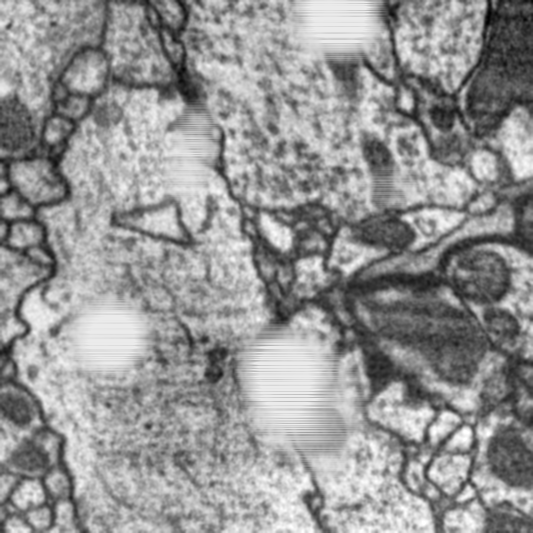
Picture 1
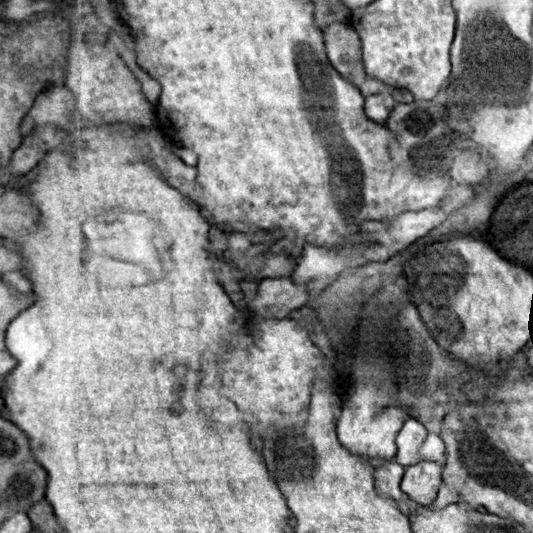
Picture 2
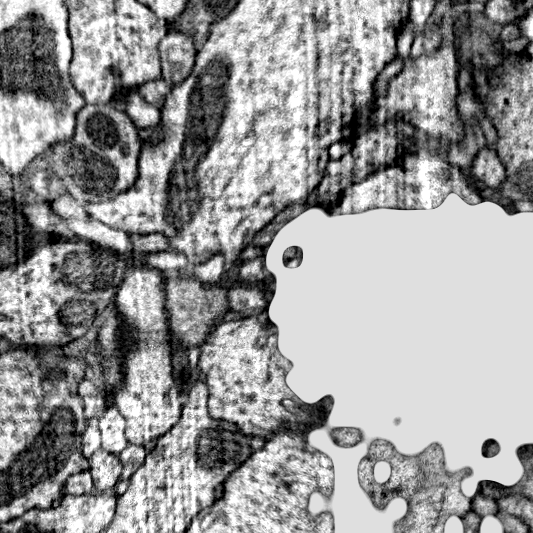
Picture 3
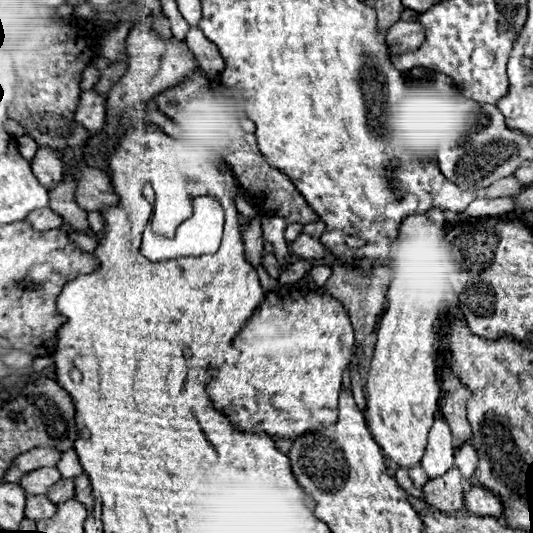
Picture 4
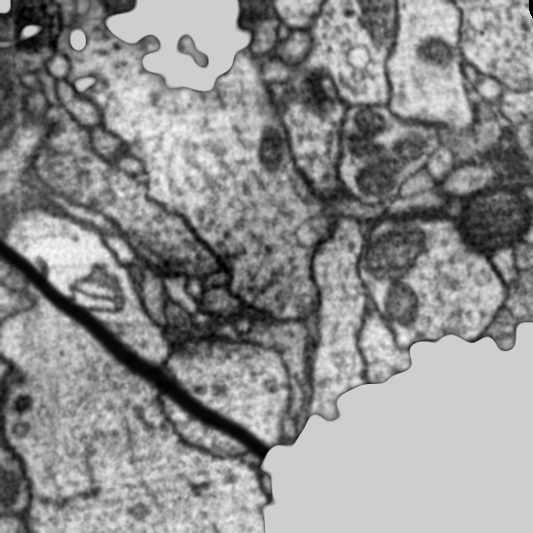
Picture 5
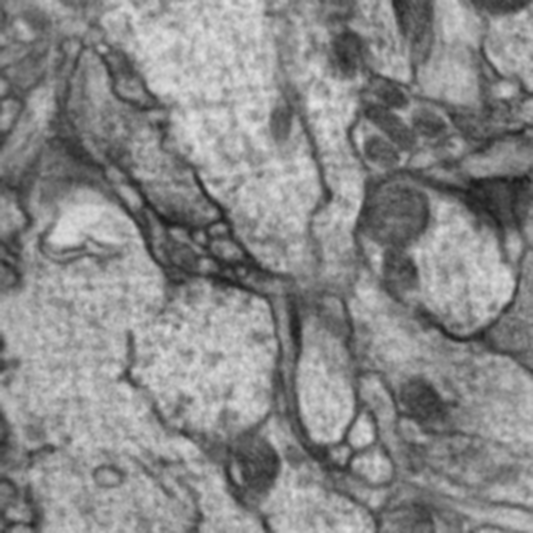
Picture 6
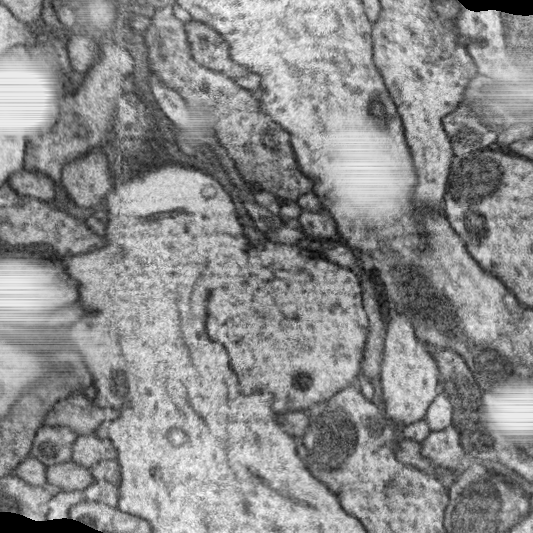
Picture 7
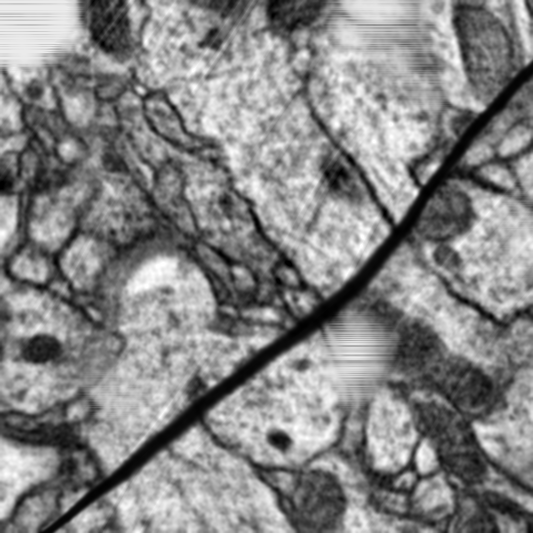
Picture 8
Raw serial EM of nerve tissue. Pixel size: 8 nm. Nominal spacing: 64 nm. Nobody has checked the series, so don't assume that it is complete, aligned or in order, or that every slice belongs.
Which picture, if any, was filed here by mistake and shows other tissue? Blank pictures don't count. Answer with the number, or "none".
none

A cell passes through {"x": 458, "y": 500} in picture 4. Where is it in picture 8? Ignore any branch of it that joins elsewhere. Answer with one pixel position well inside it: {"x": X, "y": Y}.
{"x": 431, "y": 497}

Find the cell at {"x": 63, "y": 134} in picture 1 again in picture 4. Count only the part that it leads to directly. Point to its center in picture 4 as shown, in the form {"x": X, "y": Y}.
{"x": 91, "y": 115}

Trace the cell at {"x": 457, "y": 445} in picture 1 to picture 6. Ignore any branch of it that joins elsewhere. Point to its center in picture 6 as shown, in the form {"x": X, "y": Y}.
{"x": 414, "y": 433}

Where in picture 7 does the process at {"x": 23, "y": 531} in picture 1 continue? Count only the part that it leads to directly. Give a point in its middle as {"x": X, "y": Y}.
{"x": 67, "y": 477}

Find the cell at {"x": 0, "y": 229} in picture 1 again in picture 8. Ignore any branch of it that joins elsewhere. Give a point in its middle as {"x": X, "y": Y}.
{"x": 31, "y": 264}

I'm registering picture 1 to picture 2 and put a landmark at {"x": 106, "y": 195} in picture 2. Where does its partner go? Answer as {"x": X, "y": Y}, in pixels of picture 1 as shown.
{"x": 137, "y": 167}

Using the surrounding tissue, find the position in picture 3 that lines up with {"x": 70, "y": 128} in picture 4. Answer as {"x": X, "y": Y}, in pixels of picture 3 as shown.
{"x": 507, "y": 181}

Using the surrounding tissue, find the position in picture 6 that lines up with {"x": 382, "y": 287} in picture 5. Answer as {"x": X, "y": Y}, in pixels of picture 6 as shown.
{"x": 378, "y": 258}

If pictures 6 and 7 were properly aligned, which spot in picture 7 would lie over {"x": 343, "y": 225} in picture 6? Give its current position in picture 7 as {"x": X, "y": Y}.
{"x": 429, "y": 199}

